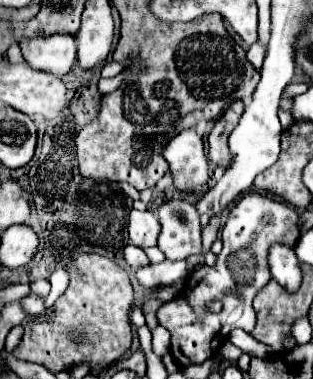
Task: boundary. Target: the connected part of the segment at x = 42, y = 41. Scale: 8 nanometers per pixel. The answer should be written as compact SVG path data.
M50 34L20 40L24 60L44 72L64 76L76 64L76 38L72 34Z

